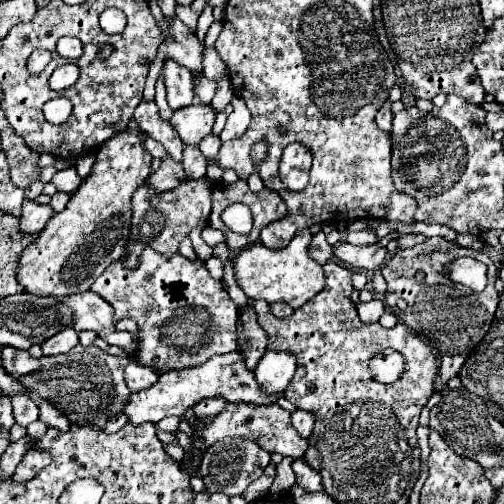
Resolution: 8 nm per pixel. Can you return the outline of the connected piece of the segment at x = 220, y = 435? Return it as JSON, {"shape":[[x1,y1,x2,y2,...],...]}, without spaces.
{"shape":[[228,404,214,420,206,420,206,426,202,430,194,428,194,466,200,462,200,446,214,444,224,438,248,438,252,442,260,442,268,452,278,452,282,456,302,458,308,442,298,436,290,422,290,412,282,410,276,404]]}

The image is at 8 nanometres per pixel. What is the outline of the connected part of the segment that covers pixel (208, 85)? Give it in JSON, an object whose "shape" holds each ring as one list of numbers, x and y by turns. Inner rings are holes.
{"shape":[[196,76,194,78,194,92,202,100,202,104,210,104,216,92,216,82,206,78,206,76]]}

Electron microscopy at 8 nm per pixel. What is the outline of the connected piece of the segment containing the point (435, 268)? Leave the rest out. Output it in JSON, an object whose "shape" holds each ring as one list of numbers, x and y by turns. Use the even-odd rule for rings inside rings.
{"shape":[[442,236,432,238,428,242,432,242,432,244,420,244,420,246,396,252,392,256,392,260,382,268,382,276,388,282,386,304,390,306,394,316,402,324,412,328,416,334,422,334,438,352,442,352,440,354,440,360,442,360,440,372,436,378,436,390,442,390,444,382,458,376,466,358,478,346,478,342,486,336,486,332,494,320,494,312,498,306,498,292,494,288,496,266,488,258,488,254,476,252,472,248,462,248,456,242,446,242,446,238,442,238],[462,256,472,256,488,266,488,286,482,292,472,292,466,286,456,284,448,276,444,276,444,270,440,272,442,266,448,266,456,258,462,258],[416,270,424,270,424,274,426,274,424,282,414,280],[398,298,408,302,408,308,404,312,396,306]]}

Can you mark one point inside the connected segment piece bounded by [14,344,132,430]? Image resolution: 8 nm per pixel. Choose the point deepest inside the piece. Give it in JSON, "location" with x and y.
{"location":[87,385]}

